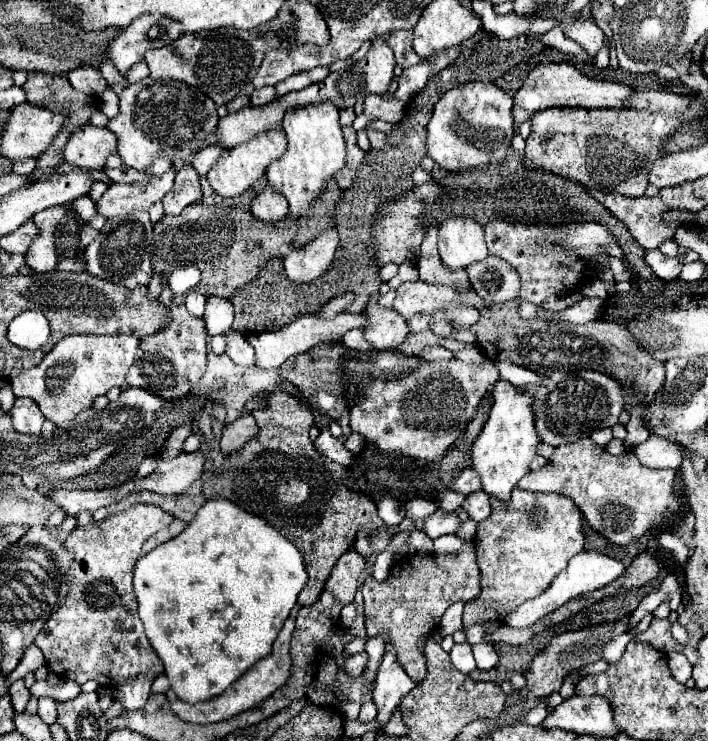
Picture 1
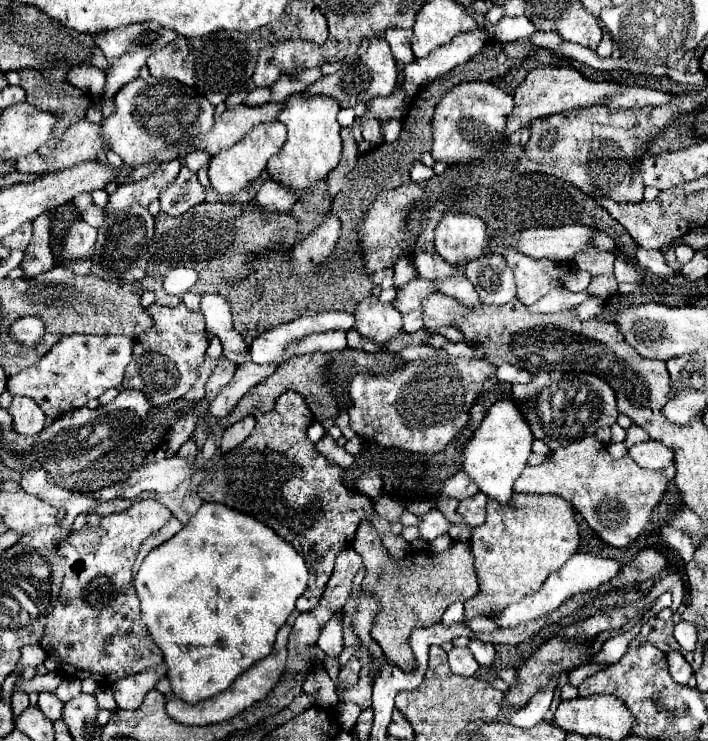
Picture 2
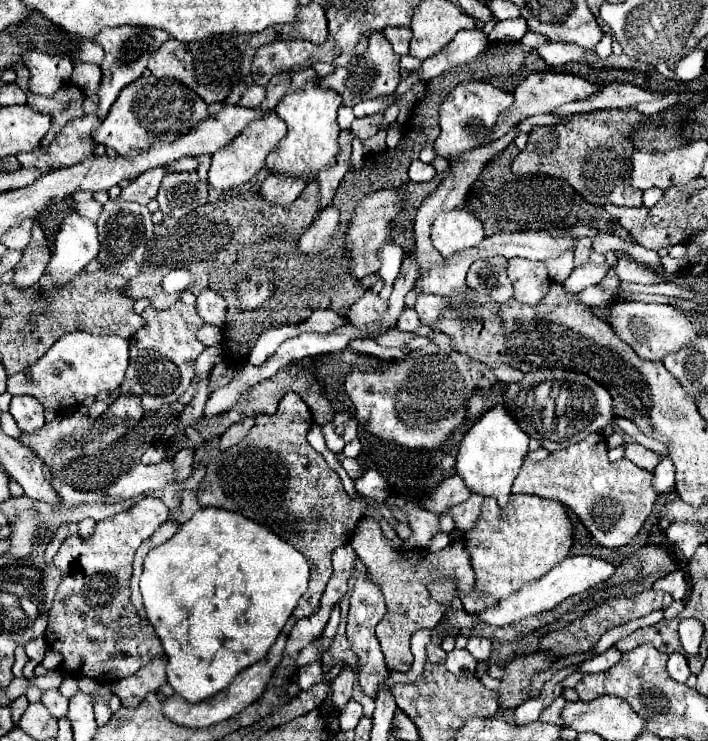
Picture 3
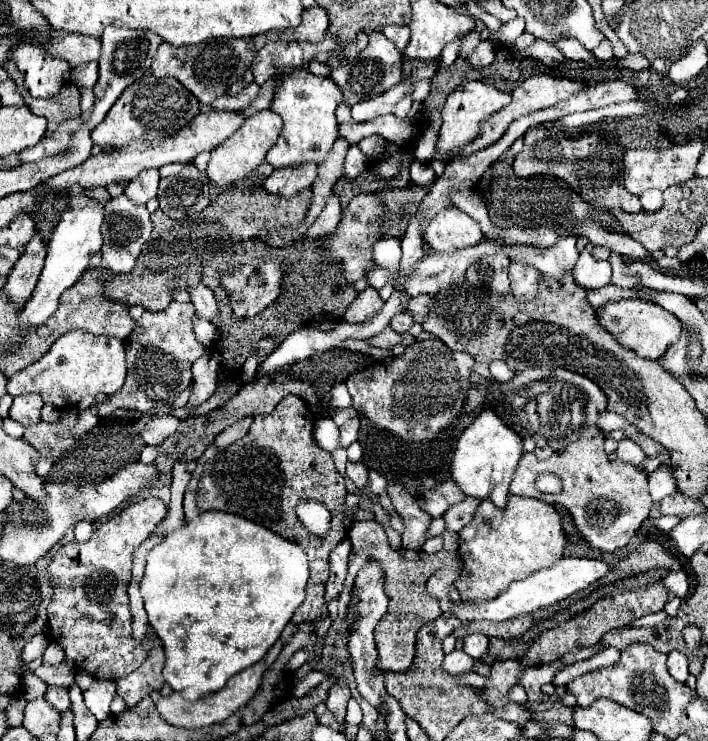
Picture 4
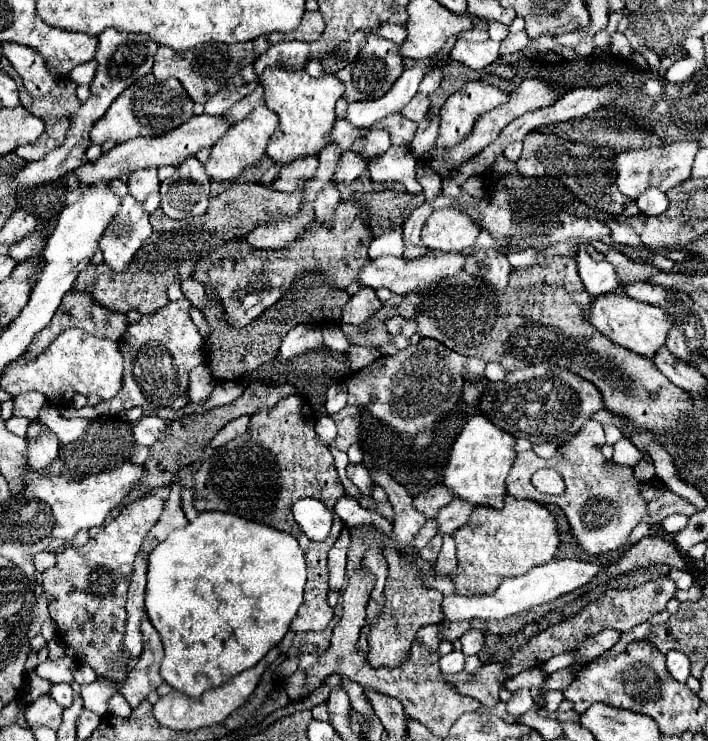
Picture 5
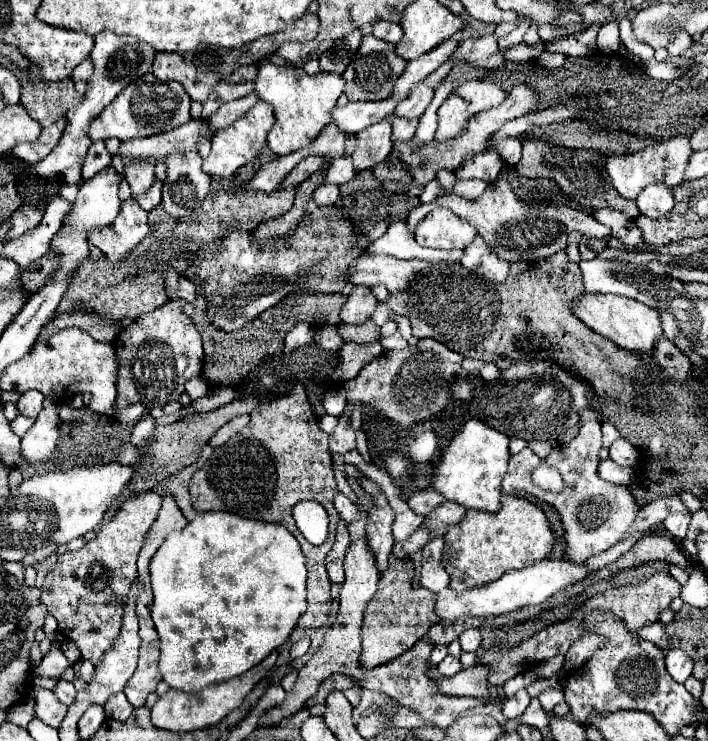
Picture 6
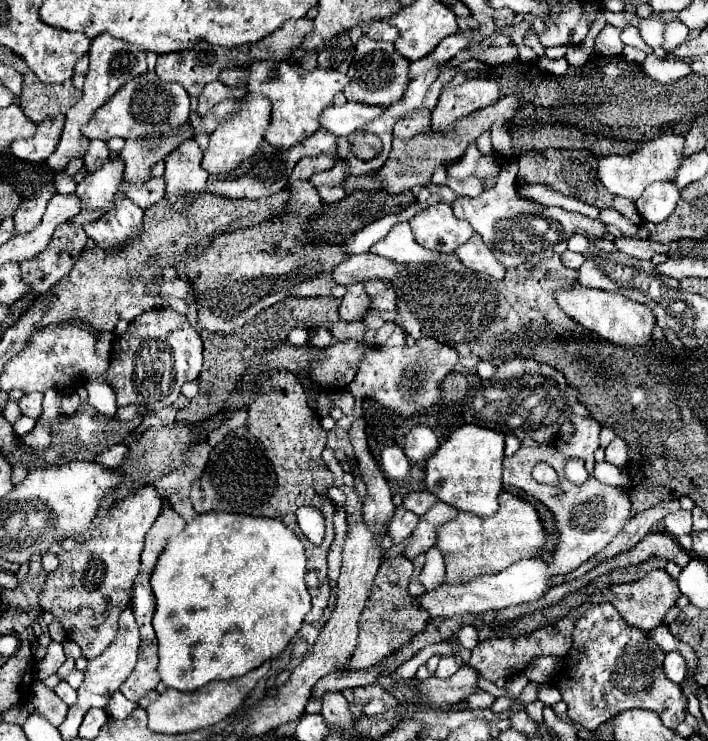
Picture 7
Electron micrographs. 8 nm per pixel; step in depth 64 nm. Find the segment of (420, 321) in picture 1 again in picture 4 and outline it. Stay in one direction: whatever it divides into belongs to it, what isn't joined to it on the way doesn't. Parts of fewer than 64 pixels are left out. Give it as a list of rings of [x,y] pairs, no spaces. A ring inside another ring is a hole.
[[[400,312],[400,314],[396,314],[396,316],[392,318],[390,328],[392,328],[394,332],[398,332],[398,334],[404,334],[412,324],[414,324],[412,316],[408,316],[408,312]]]

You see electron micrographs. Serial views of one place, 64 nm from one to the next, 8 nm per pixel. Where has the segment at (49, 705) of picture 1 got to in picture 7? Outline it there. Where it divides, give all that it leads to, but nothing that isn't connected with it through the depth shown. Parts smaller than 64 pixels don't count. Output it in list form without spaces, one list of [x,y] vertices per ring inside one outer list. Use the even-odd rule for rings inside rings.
[[[60,682],[56,688],[54,688],[54,692],[60,696],[60,700],[62,702],[66,702],[68,706],[74,706],[76,704],[76,690],[68,684],[68,682]]]

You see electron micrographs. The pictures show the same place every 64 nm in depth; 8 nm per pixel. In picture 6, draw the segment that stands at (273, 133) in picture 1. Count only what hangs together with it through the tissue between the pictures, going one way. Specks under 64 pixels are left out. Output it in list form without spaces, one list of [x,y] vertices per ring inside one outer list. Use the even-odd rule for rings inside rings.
[[[258,100],[244,116],[240,116],[232,126],[216,132],[212,136],[212,150],[208,154],[208,158],[204,160],[202,168],[206,174],[210,176],[222,176],[222,178],[228,178],[232,176],[240,166],[252,162],[260,150],[266,146],[266,136],[270,132],[274,124],[274,112],[272,112],[272,106],[266,104],[264,100]]]

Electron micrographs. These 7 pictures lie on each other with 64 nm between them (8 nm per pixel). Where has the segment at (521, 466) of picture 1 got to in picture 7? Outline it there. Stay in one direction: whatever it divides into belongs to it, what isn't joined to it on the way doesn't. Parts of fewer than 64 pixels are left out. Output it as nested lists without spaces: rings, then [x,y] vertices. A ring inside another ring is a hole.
[[[464,424],[428,456],[424,476],[426,490],[456,510],[476,516],[492,516],[498,510],[498,494],[502,490],[502,458],[504,434],[476,424]]]

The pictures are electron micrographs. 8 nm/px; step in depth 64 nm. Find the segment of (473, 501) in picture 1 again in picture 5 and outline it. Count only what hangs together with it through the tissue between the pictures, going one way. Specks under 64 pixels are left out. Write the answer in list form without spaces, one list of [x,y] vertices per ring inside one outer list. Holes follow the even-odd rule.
[[[452,500],[448,506],[440,508],[434,516],[438,522],[438,534],[452,534],[456,528],[464,526],[472,510],[474,506],[466,500]]]

